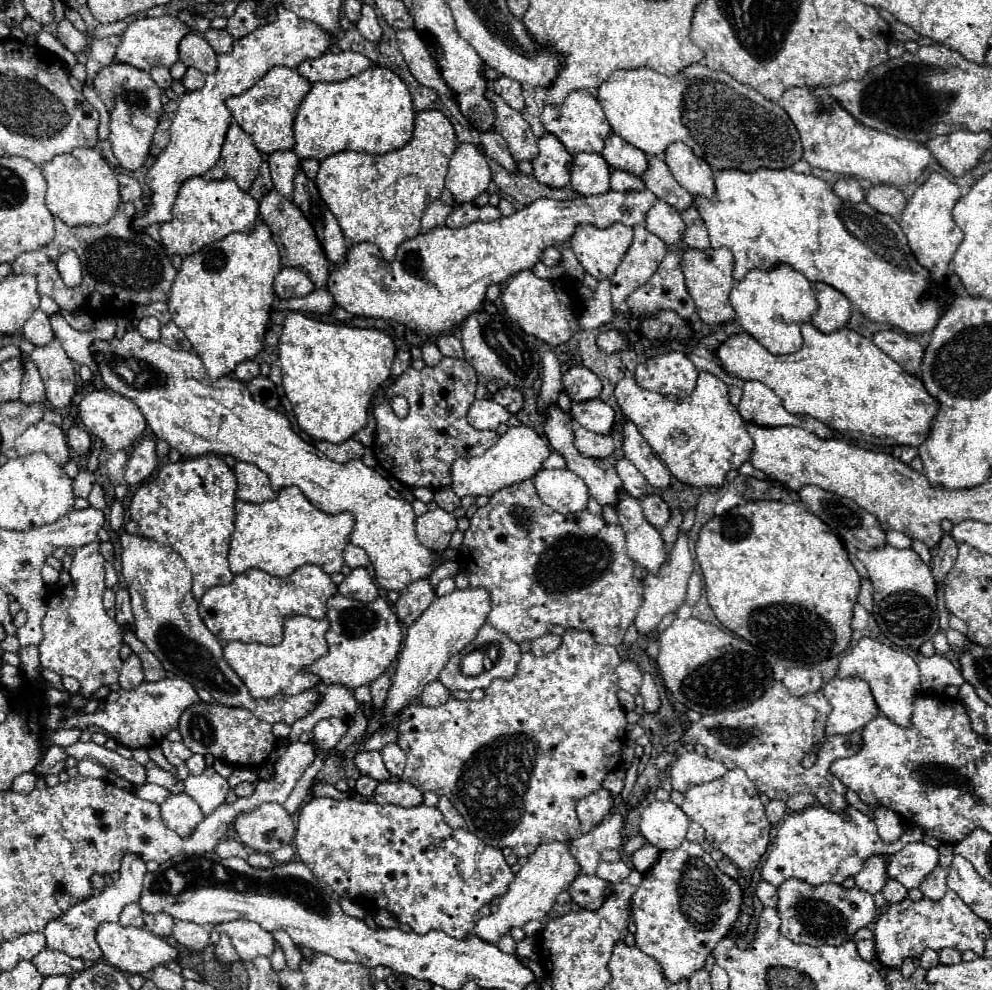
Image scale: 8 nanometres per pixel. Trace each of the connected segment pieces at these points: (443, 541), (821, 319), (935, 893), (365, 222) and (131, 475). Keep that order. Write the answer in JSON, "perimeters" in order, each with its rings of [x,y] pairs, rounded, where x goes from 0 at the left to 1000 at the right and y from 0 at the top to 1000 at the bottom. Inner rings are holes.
{"perimeters":[[[[443,512],[420,522],[420,540],[424,548],[436,557],[451,555],[455,540],[459,536],[461,536],[461,522]]],[[[820,286],[818,290],[826,306],[826,312],[820,318],[818,326],[830,336],[840,336],[852,330],[858,320],[858,304],[850,296],[832,286]]],[[[943,876],[939,884],[934,884],[928,892],[928,900],[932,906],[936,908],[949,908],[953,902],[955,902],[955,894],[953,894],[953,888],[955,888],[955,876]]],[[[426,110],[418,112],[418,130],[416,138],[398,153],[386,155],[386,157],[374,157],[374,155],[360,155],[360,153],[342,153],[324,163],[324,171],[320,177],[322,193],[330,205],[330,209],[338,215],[348,239],[356,245],[360,243],[374,243],[380,245],[386,260],[394,264],[398,260],[400,249],[406,245],[406,241],[420,237],[424,233],[424,217],[428,209],[445,199],[445,193],[449,189],[449,177],[455,157],[461,151],[461,138],[455,122],[441,110]]],[[[144,441],[130,466],[128,466],[128,474],[126,474],[126,484],[130,488],[140,488],[144,484],[148,484],[152,478],[158,476],[158,470],[160,470],[160,462],[158,462],[158,456],[156,456],[156,443],[152,441]]]]}

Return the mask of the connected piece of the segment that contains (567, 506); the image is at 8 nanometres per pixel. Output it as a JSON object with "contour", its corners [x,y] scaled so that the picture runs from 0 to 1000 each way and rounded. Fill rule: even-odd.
{"contour":[[[545,474],[537,482],[543,504],[564,518],[582,518],[592,512],[592,492],[584,480],[568,474]]]}

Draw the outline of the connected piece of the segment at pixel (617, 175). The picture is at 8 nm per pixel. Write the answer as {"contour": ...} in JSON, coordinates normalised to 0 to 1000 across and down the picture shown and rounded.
{"contour":[[[618,171],[616,173],[616,191],[618,193],[648,193],[650,187],[642,177]]]}

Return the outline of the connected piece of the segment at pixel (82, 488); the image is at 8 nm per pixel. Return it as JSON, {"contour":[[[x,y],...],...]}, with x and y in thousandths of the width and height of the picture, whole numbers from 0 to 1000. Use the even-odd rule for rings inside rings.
{"contour":[[[82,474],[74,484],[74,496],[78,502],[88,502],[96,490],[96,482],[90,474]]]}

